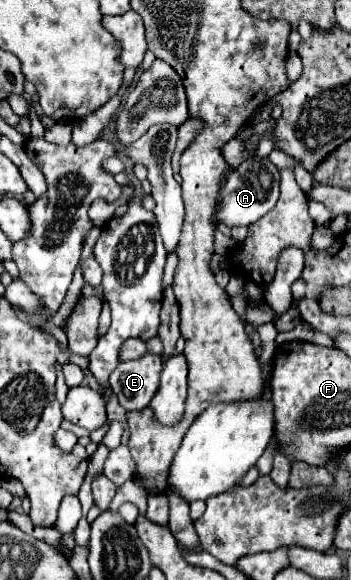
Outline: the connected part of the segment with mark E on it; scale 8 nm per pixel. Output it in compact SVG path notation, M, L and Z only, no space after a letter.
M146 352L138 360L128 360L116 366L110 374L110 388L126 410L142 410L150 404L158 390L162 358Z

